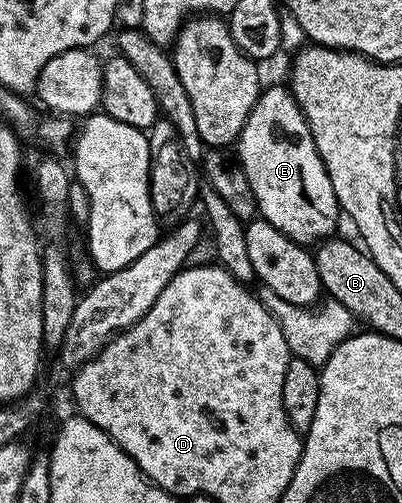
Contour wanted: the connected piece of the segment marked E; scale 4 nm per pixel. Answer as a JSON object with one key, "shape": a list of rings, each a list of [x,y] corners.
{"shape":[[[287,85],[261,89],[260,99],[250,112],[234,150],[246,172],[246,180],[250,180],[250,188],[254,188],[259,217],[274,224],[274,228],[278,228],[278,232],[287,238],[301,244],[319,244],[337,233],[336,225],[340,218],[342,222],[340,201],[338,196],[334,196],[334,184],[330,184],[330,176],[318,156],[318,148],[304,113],[300,111],[300,105]]]}

